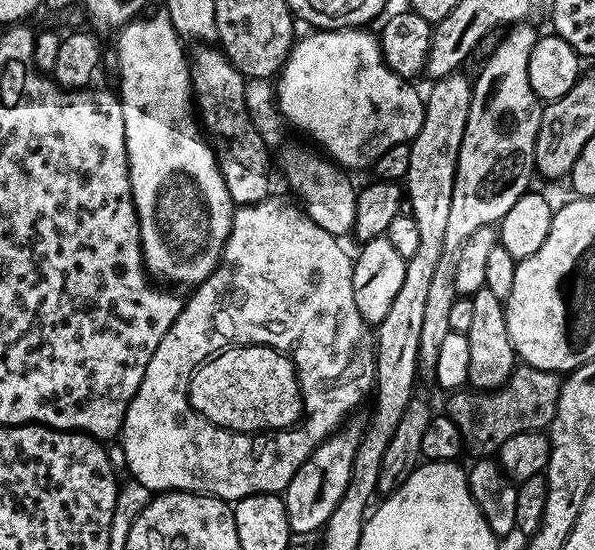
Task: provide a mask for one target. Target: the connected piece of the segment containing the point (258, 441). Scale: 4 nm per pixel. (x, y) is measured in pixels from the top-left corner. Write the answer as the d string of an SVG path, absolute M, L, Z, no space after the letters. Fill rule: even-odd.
M271 195L262 202L254 206L237 206L234 211L232 229L229 237L225 241L222 250L222 258L219 266L199 284L190 299L183 304L183 309L177 315L176 321L169 327L169 331L164 333L163 340L156 347L156 352L152 353L152 361L148 361L148 369L144 369L144 377L132 397L132 401L126 410L126 416L122 422L120 440L122 439L122 455L126 458L126 467L134 474L134 479L142 487L147 487L150 493L161 493L164 491L196 491L204 495L215 495L217 499L227 501L237 501L249 495L272 495L285 492L286 486L292 481L292 477L304 465L304 461L318 448L323 439L334 434L340 424L351 414L350 410L357 405L358 399L367 398L368 389L374 385L374 352L376 350L376 339L372 334L371 324L362 320L362 314L356 306L355 291L352 285L354 276L353 258L349 256L339 244L339 238L321 229L311 218L307 217L301 206L295 202L288 202L277 195ZM241 344L263 344L274 348L291 356L298 373L299 385L302 393L302 404L304 414L304 424L295 425L286 430L273 430L269 433L242 434L236 431L228 431L226 428L217 427L210 423L194 409L190 404L188 385L192 374L197 368L206 362L210 357L223 351L229 346Z

